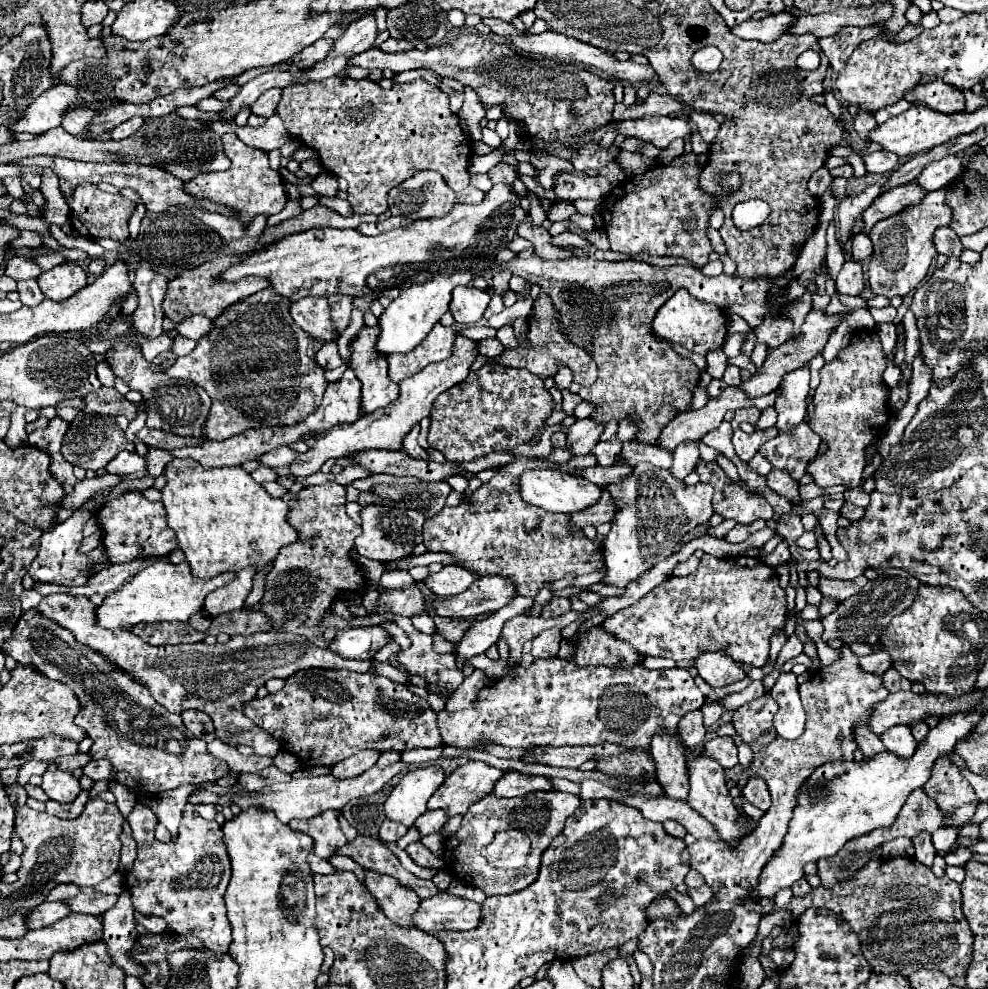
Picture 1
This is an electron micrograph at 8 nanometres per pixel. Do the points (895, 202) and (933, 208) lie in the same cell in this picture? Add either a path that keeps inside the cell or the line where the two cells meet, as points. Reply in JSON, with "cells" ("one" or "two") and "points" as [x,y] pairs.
{"cells":"two","points":[[868,234],[879,221],[893,217],[893,215],[905,213],[912,206],[920,206],[928,192]]}

